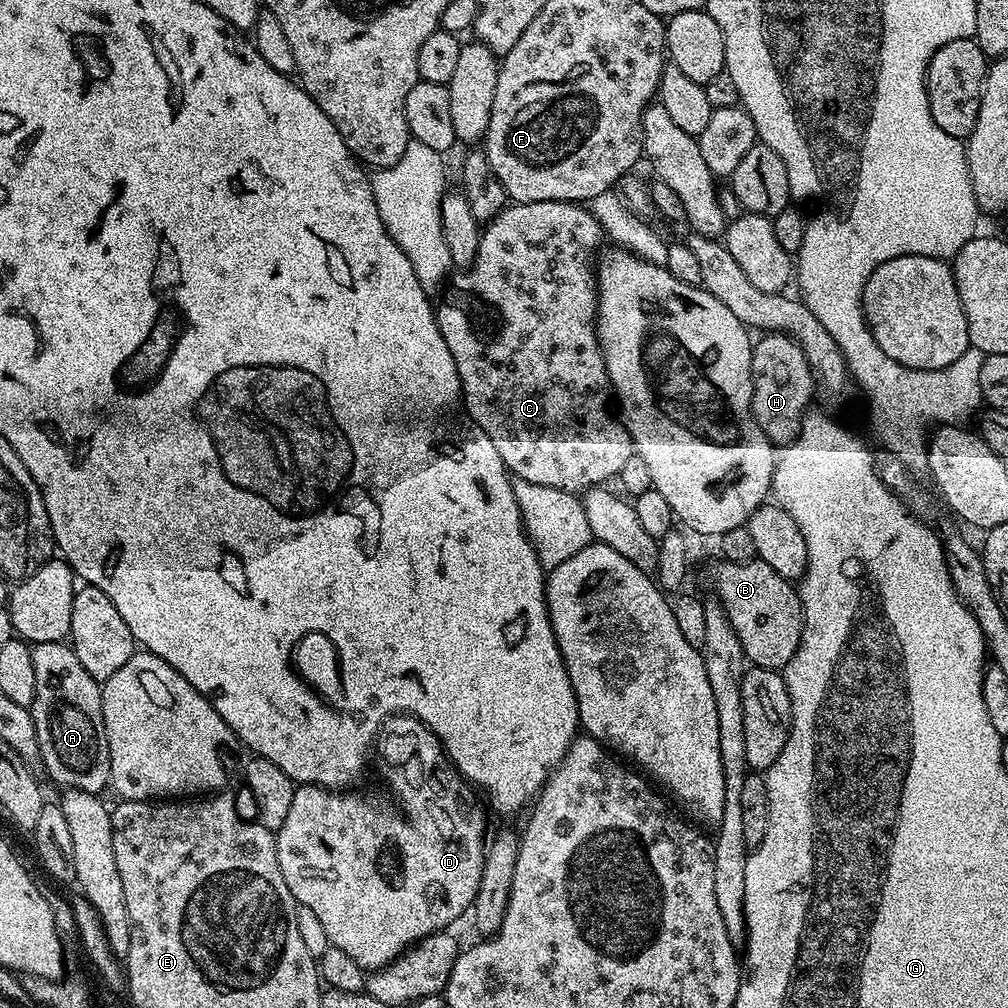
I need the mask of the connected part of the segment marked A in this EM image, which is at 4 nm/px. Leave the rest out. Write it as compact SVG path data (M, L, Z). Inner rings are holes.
M46 642L45 644L31 645L32 657L34 658L34 678L36 679L34 686L34 702L32 703L32 717L34 718L34 726L38 730L38 746L40 747L39 759L44 760L44 768L60 783L64 788L77 788L83 792L103 793L103 788L107 789L110 784L110 750L106 746L106 726L102 722L102 698L100 697L101 685L90 674L86 674L86 670L82 666L82 662L78 662L78 658L74 654L74 650L64 642Z

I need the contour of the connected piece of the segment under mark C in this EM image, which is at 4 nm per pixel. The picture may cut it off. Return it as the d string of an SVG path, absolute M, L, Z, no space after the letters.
M551 200L550 202L526 202L518 204L515 202L509 203L494 217L488 221L483 229L480 245L478 246L478 254L474 258L474 262L468 269L460 270L451 277L452 289L444 296L444 301L441 304L435 305L434 311L436 321L438 322L438 330L442 330L442 338L446 338L446 347L450 349L450 358L454 358L454 366L458 370L458 378L460 379L460 395L464 405L464 411L468 414L468 419L473 420L476 425L482 430L486 430L486 438L490 438L490 442L494 442L494 446L498 449L498 454L502 454L502 462L508 468L509 473L516 480L525 480L526 482L534 482L538 486L554 486L558 490L566 490L573 494L583 494L590 488L604 486L609 483L608 479L619 477L622 466L626 466L626 462L634 454L632 447L632 439L626 430L623 420L619 415L614 414L608 409L608 400L610 404L610 385L608 382L608 371L604 365L604 355L600 349L600 339L596 336L596 278L594 275L594 260L588 257L588 248L596 248L600 244L600 239L604 240L606 233L600 226L600 221L596 220L592 211L590 211L583 203L569 202L566 200Z

